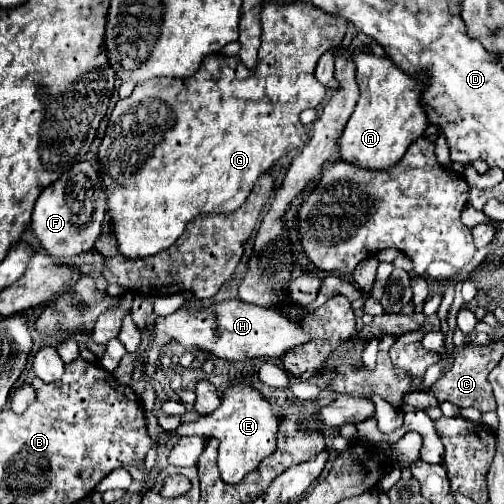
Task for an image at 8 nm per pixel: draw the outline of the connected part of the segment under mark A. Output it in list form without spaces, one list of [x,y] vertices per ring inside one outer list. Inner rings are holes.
[[[356,53],[354,65],[360,99],[338,141],[340,157],[354,165],[362,165],[364,169],[388,169],[428,127],[428,117],[422,105],[422,91],[428,77],[424,73],[414,77],[404,69],[398,69],[390,57],[374,53]]]

